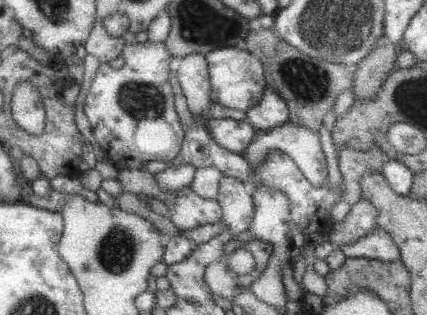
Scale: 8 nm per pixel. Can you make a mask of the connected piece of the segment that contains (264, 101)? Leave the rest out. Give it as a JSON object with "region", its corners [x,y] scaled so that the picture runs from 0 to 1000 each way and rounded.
{"region":[[[623,276],[604,333],[574,352],[574,378],[595,410],[646,406],[672,384],[674,343],[670,324],[644,289]]]}

